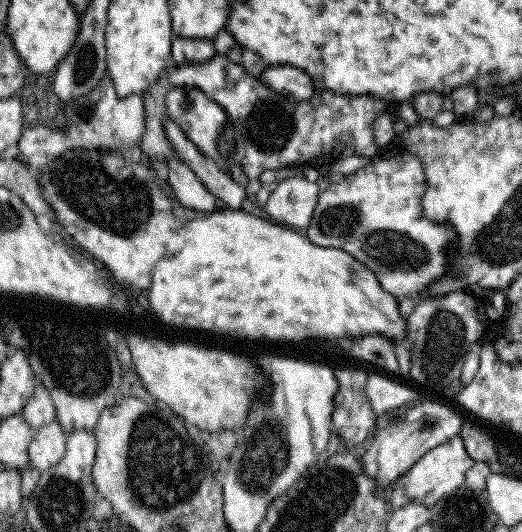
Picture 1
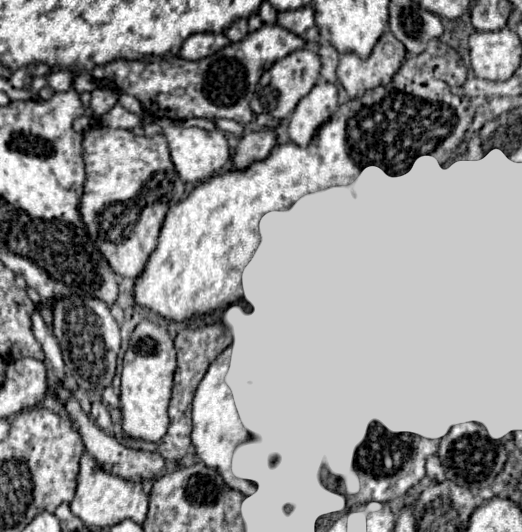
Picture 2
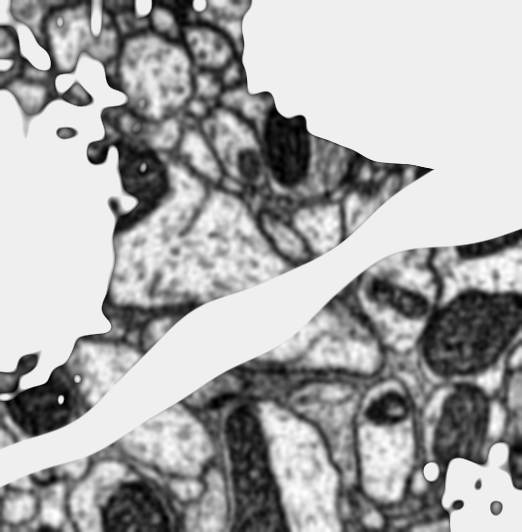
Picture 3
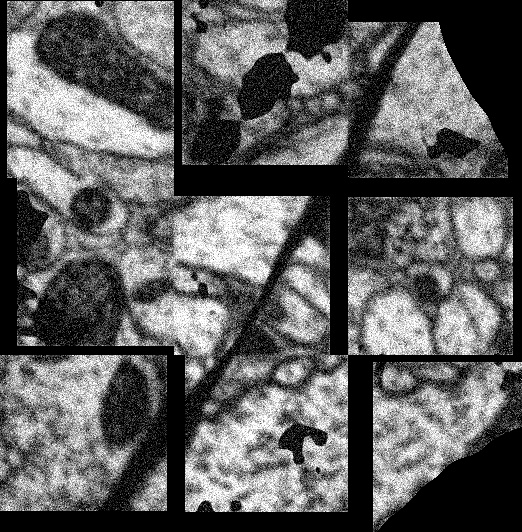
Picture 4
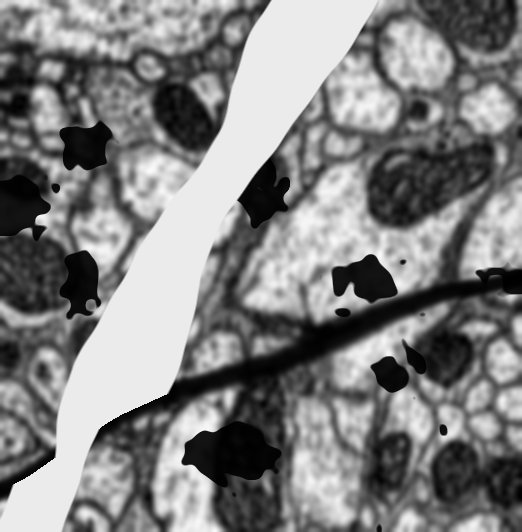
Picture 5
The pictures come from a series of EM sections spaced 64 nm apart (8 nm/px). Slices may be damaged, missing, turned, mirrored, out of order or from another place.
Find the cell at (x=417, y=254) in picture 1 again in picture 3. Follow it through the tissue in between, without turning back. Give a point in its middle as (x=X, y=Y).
(x=399, y=293)

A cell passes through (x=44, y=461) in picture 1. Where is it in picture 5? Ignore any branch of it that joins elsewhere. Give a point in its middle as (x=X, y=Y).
(x=484, y=424)

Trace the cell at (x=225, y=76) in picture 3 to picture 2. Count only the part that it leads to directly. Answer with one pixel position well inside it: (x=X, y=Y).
(x=268, y=15)

